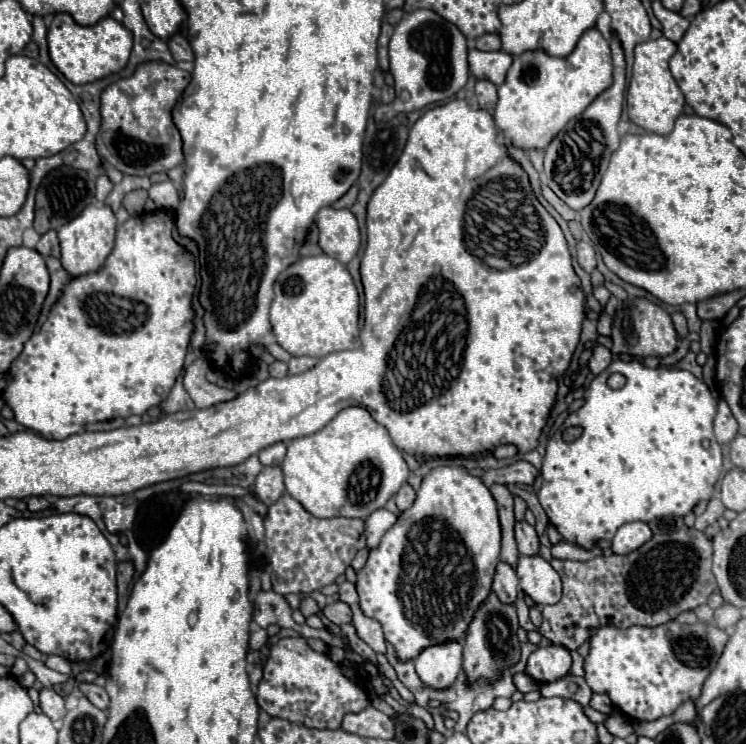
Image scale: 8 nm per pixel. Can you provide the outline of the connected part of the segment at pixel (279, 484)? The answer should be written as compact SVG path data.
M272 465L272 467L264 467L256 481L254 481L254 495L264 503L264 505L272 505L274 501L278 501L278 497L284 493L284 481L282 481L282 469Z

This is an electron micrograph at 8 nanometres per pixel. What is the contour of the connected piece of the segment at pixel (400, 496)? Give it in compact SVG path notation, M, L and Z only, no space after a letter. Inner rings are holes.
M404 483L400 487L400 491L396 493L396 505L398 505L400 511L406 511L414 503L414 499L416 499L416 493L414 493L414 489L408 483Z

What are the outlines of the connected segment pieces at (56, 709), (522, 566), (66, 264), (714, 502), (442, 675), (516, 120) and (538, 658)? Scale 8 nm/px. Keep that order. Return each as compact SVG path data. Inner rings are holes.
M40 689L40 709L50 717L50 719L62 719L66 713L64 699L54 691L54 689Z
M520 557L516 575L520 587L526 595L530 595L536 605L554 605L562 597L562 581L560 575L552 569L548 561L542 557Z
M88 205L74 221L58 229L58 239L62 249L62 257L60 257L62 267L68 271L70 277L82 277L86 273L98 271L114 249L114 235L116 235L116 217L112 209L106 205L102 207Z
M712 497L710 499L710 503L708 503L708 507L706 507L706 511L700 515L700 517L696 517L696 529L698 531L704 531L708 525L712 525L712 523L716 523L720 517L722 517L722 513L724 513L724 505L722 505L722 501L720 499L716 499L716 497Z
M462 643L428 647L414 659L414 665L420 681L428 689L448 689L462 671Z
M588 29L576 49L568 57L550 57L544 51L526 51L514 55L514 63L506 81L498 87L494 121L500 133L510 139L512 147L544 151L546 145L564 129L564 125L580 115L598 93L612 85L610 45L598 29Z
M548 645L538 647L536 653L530 655L526 675L538 683L552 683L560 677L566 677L572 667L572 657L566 647Z

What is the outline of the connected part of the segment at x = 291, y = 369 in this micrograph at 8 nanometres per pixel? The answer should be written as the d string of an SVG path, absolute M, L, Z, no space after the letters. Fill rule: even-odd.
M292 357L292 359L288 361L288 373L290 373L290 375L304 373L304 371L312 369L316 363L318 363L316 357Z

